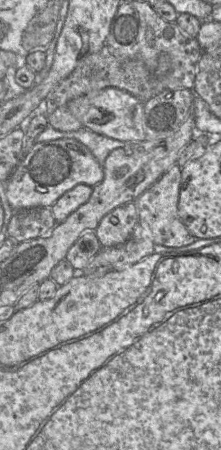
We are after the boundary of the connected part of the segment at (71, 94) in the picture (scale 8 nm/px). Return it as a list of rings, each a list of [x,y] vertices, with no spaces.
[[[105,45],[99,52],[84,58],[75,70],[66,79],[61,81],[47,96],[46,117],[49,126],[63,132],[81,129],[83,126],[69,111],[68,103],[77,97],[109,87],[124,90],[142,103],[147,102],[154,96],[154,78],[143,61],[116,57],[112,53],[112,49]]]

